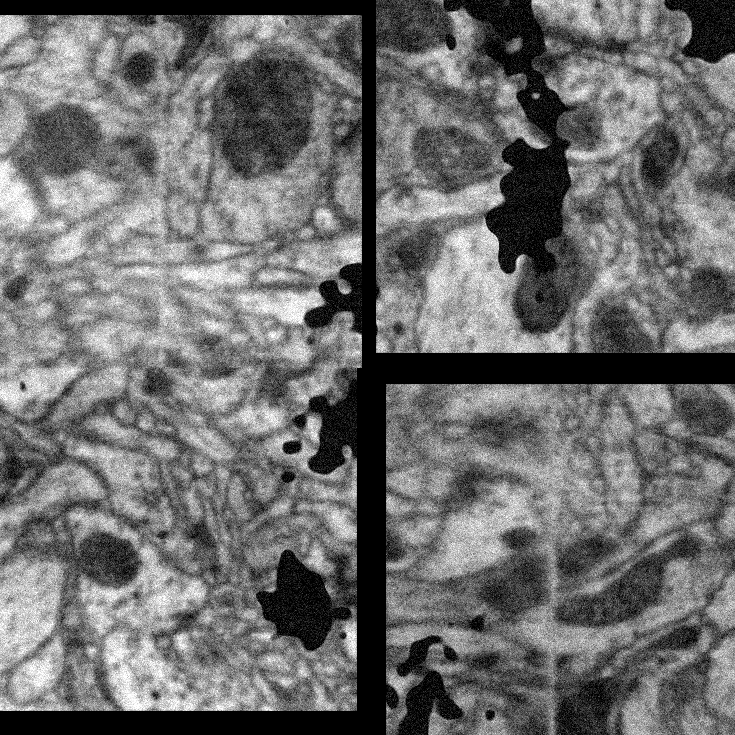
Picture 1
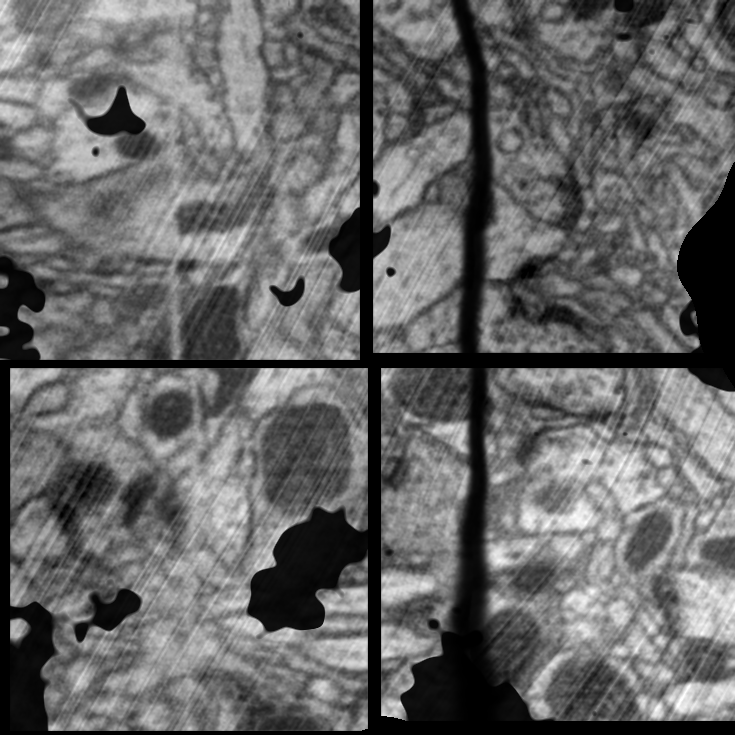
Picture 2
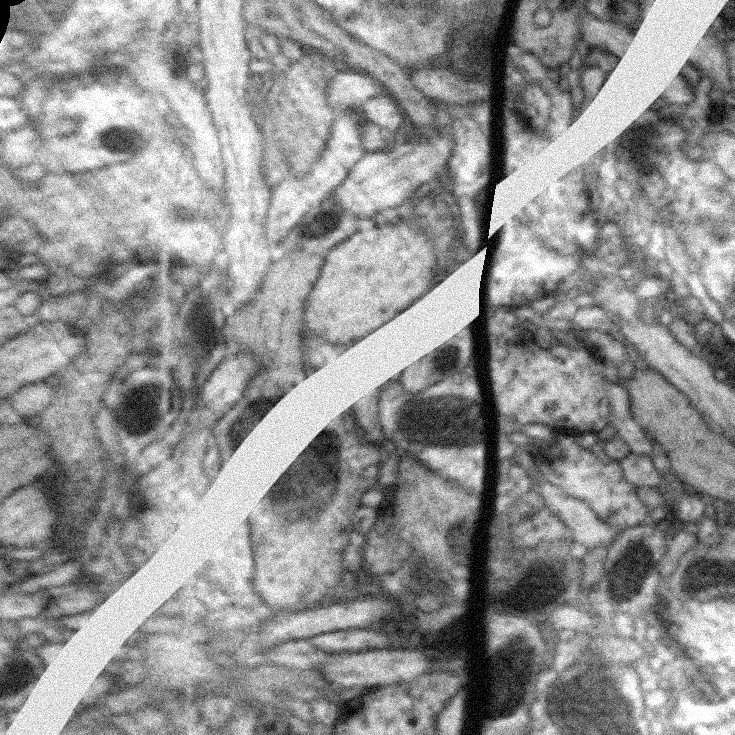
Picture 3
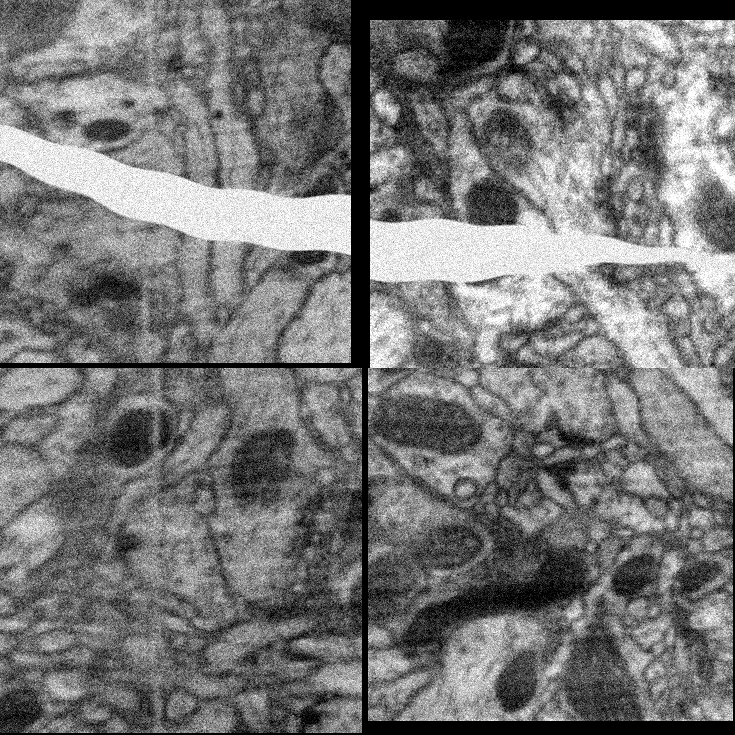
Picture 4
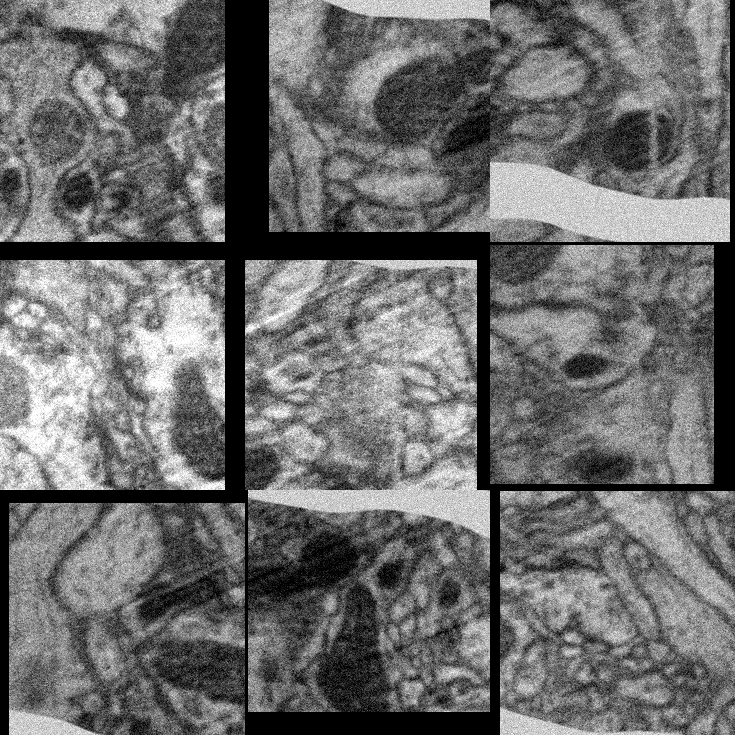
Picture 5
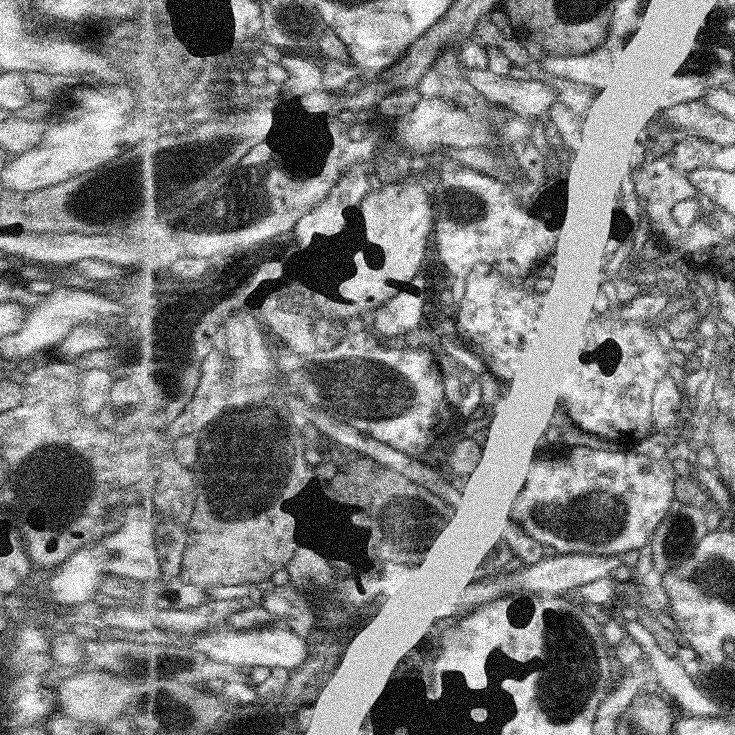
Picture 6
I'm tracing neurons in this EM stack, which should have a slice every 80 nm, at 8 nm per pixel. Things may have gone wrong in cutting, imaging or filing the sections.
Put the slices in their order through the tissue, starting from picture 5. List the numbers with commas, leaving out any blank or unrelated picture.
5, 4, 3, 2, 1, 6

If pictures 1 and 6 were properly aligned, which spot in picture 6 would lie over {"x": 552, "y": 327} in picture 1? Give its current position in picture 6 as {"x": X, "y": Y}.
{"x": 569, "y": 722}

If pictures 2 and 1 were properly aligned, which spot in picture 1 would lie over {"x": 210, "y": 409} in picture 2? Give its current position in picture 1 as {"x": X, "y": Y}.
{"x": 174, "y": 62}

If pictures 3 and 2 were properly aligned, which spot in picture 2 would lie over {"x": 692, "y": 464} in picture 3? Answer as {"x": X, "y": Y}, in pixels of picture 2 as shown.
{"x": 709, "y": 448}

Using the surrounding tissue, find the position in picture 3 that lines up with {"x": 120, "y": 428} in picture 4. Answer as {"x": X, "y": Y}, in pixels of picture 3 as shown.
{"x": 130, "y": 396}

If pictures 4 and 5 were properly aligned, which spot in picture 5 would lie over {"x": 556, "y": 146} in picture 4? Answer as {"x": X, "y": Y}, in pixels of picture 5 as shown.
{"x": 43, "y": 389}

